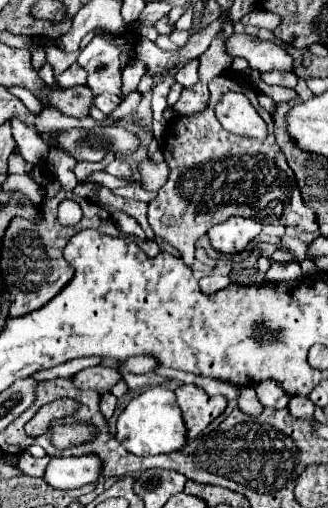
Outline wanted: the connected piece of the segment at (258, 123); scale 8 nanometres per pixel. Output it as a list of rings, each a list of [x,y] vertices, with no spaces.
[[[226,93],[216,105],[216,117],[222,127],[234,135],[252,137],[258,141],[266,139],[266,121],[244,93]]]

